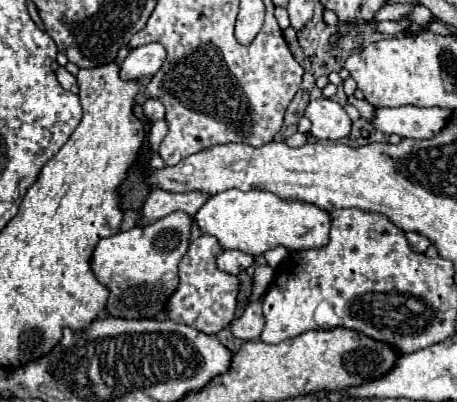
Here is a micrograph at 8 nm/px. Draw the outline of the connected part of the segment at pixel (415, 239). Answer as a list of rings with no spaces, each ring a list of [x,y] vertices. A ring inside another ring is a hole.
[[[408,231],[408,233],[406,233],[406,237],[408,237],[408,241],[412,243],[412,247],[414,247],[416,251],[420,251],[420,253],[424,253],[424,251],[430,247],[430,239],[428,239],[428,237],[424,237],[424,235],[420,235],[420,233]]]

